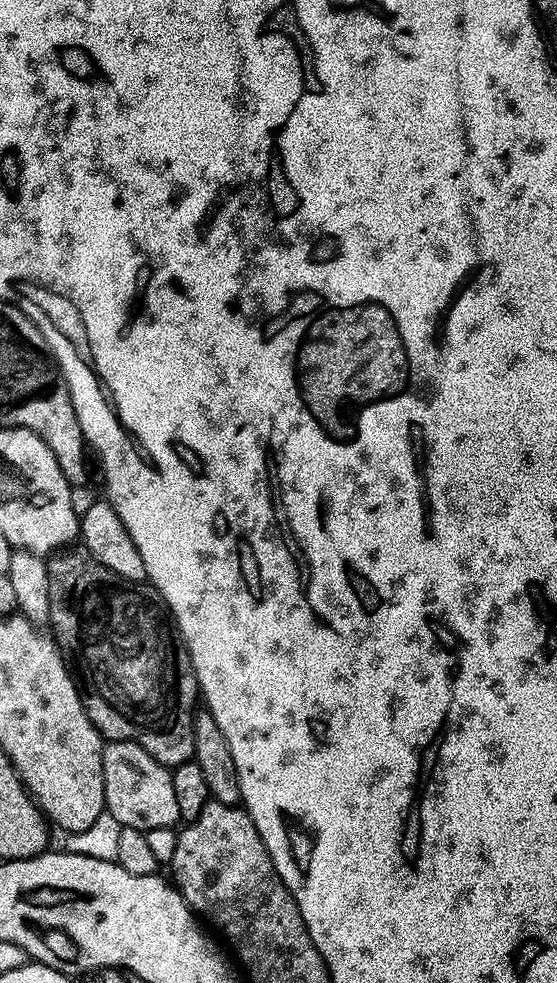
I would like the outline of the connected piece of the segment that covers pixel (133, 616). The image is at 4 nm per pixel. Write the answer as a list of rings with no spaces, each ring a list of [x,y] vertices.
[[[60,550],[47,557],[50,635],[64,658],[90,722],[105,741],[133,740],[162,767],[174,769],[196,755],[192,717],[201,699],[196,671],[168,604],[151,583],[124,580],[84,550]]]

